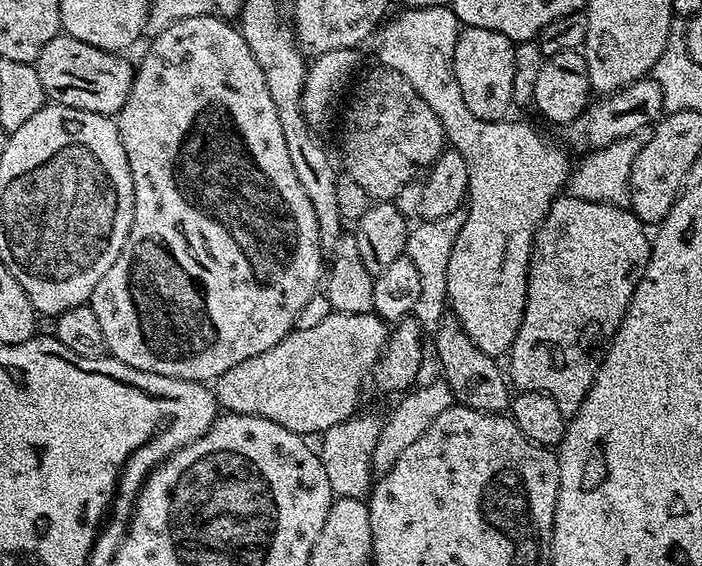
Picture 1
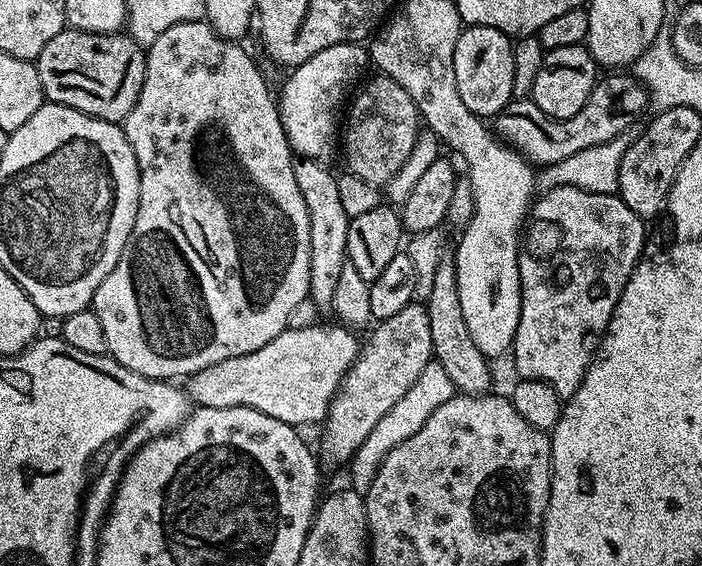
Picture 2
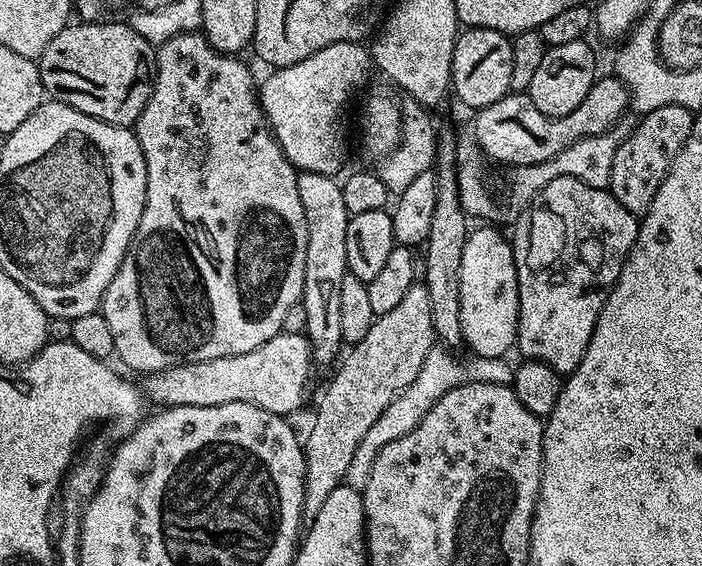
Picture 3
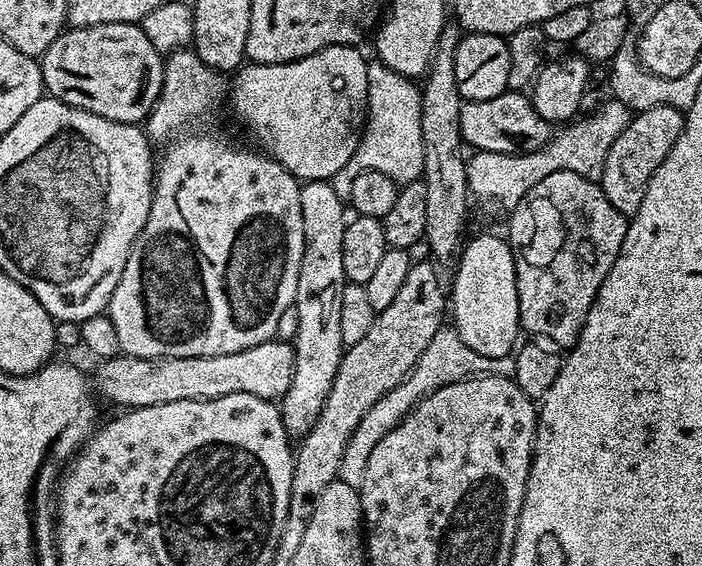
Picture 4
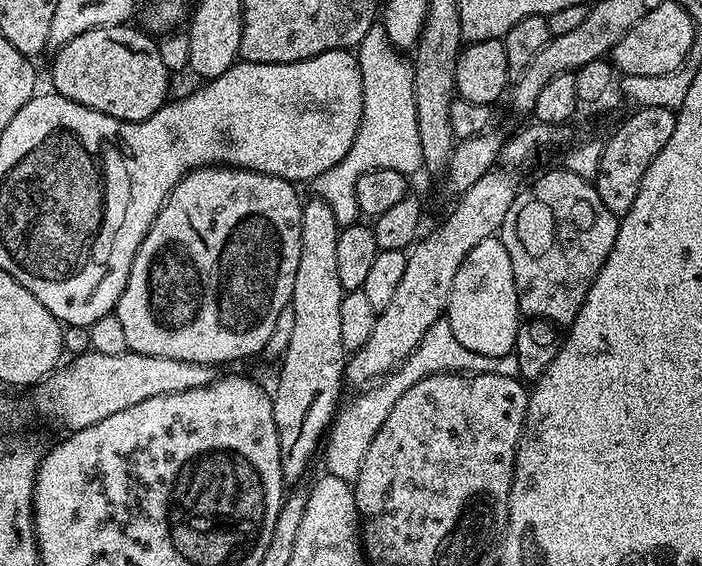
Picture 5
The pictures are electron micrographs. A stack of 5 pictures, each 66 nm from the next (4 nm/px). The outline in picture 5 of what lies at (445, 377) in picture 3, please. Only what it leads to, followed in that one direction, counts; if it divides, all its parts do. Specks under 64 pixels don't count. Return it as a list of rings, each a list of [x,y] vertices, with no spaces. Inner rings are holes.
[[[441,318],[438,322],[434,322],[434,326],[430,326],[430,330],[426,330],[422,342],[418,342],[416,349],[397,368],[389,372],[379,382],[357,391],[360,393],[348,405],[345,403],[337,411],[326,443],[322,448],[322,456],[324,452],[323,471],[334,478],[354,482],[362,470],[362,458],[366,458],[366,450],[370,450],[370,442],[374,442],[374,434],[378,434],[378,430],[382,430],[382,422],[386,422],[386,414],[390,414],[390,410],[394,410],[394,402],[398,402],[398,398],[402,398],[402,394],[406,394],[406,390],[410,390],[410,386],[414,386],[414,382],[422,382],[422,378],[433,376],[439,372],[462,372],[465,374],[481,372],[482,374],[498,374],[499,376],[520,376],[515,351],[507,352],[501,356],[474,354],[474,350],[466,350],[466,346],[462,346],[462,342],[458,342],[458,338],[454,338],[454,330],[450,330],[450,322],[446,318]]]

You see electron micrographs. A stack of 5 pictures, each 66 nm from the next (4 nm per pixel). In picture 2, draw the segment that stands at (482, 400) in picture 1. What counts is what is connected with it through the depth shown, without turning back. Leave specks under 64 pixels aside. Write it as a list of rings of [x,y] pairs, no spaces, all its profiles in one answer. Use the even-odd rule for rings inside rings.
[[[446,254],[438,262],[438,270],[434,273],[434,286],[426,298],[426,307],[430,318],[430,342],[435,363],[440,364],[442,370],[446,370],[446,374],[450,374],[450,382],[454,382],[457,393],[466,396],[482,396],[491,393],[493,391],[492,368],[488,365],[491,364],[489,357],[484,356],[482,350],[478,350],[478,346],[474,346],[474,337],[470,335],[470,329],[466,327],[466,318],[462,318],[462,301],[458,299],[455,255]]]

